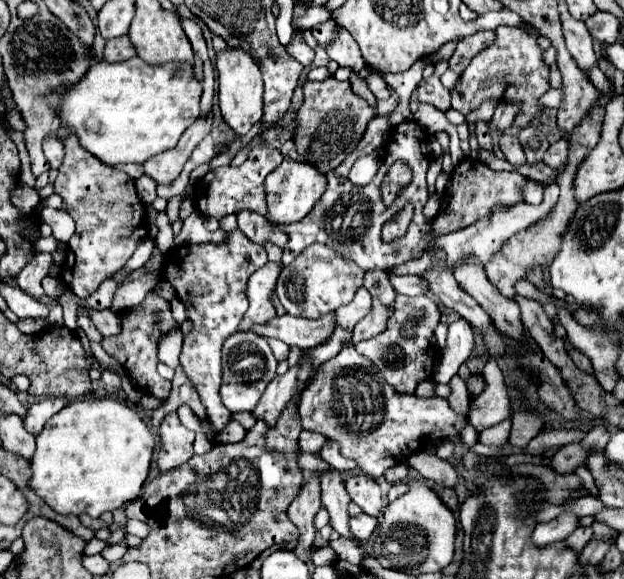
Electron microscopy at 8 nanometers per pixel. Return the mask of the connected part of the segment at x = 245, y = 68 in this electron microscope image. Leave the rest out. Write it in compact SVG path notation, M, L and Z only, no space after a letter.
M227 49L217 55L219 71L219 107L225 123L237 133L247 135L263 117L263 79L257 63L241 49Z

